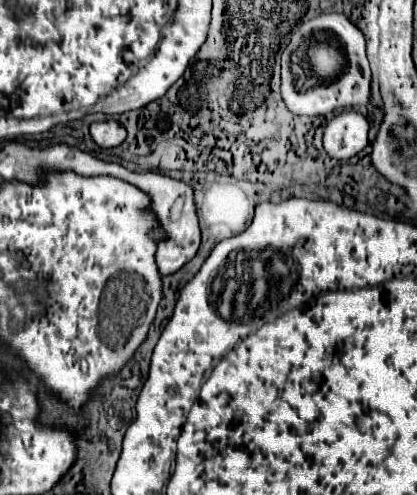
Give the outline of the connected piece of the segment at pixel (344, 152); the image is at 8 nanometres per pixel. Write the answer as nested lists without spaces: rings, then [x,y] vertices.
[[[345,109],[341,115],[337,115],[327,123],[323,147],[327,155],[333,159],[339,161],[351,159],[353,155],[365,149],[367,131],[369,131],[367,119],[353,109]]]

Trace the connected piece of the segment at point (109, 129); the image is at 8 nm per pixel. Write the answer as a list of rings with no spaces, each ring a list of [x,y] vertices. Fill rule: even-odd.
[[[103,121],[103,123],[91,123],[89,133],[93,137],[93,141],[101,147],[101,149],[113,149],[117,145],[121,145],[125,141],[125,127],[115,123],[115,121]]]

